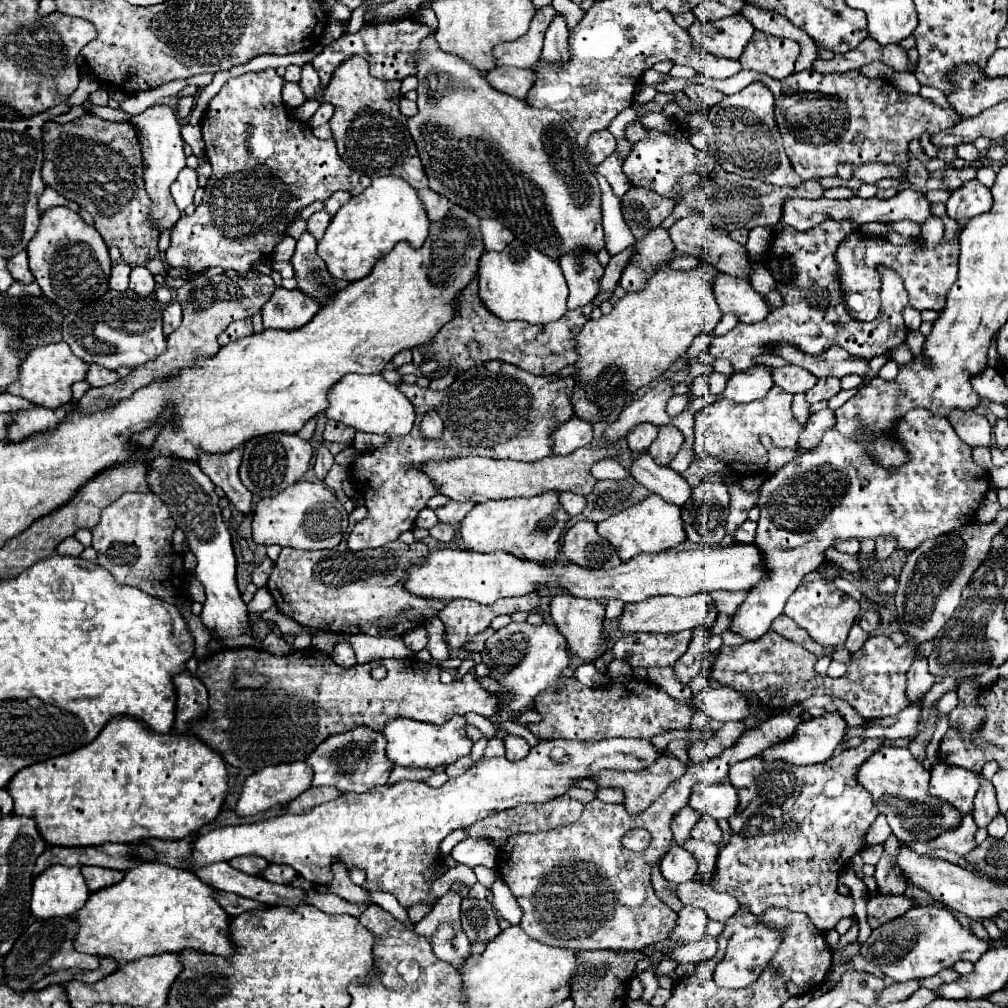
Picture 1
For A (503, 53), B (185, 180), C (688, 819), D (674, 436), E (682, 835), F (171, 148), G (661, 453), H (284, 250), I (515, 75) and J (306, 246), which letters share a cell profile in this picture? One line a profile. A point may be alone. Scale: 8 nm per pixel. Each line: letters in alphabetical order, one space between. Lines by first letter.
A
B
C E
D G
F
H
I
J

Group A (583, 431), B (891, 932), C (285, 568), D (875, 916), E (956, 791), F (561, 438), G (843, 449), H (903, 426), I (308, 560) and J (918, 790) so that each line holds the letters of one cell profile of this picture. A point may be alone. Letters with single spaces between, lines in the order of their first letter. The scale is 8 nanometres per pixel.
A F
B
C I
D
E
G H
J

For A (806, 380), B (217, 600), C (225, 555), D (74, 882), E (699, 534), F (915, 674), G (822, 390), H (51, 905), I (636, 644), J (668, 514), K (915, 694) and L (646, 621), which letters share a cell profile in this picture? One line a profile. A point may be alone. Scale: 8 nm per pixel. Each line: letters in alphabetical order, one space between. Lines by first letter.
A
B C
D H
E
F K
G
I
J
L

